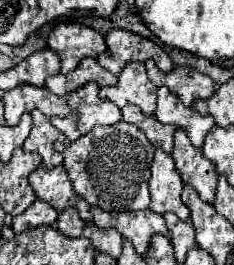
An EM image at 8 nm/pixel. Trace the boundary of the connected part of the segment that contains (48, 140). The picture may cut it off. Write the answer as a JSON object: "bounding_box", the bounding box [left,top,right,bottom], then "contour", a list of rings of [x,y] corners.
{"bounding_box":[22,111,70,169],"contour":[[[32,111],[30,115],[34,119],[34,127],[32,127],[28,139],[24,141],[22,149],[26,153],[38,153],[42,157],[44,167],[48,167],[48,169],[58,167],[62,163],[62,155],[54,149],[54,143],[62,141],[68,147],[70,141],[58,129],[54,129],[52,123],[40,111]]]}

